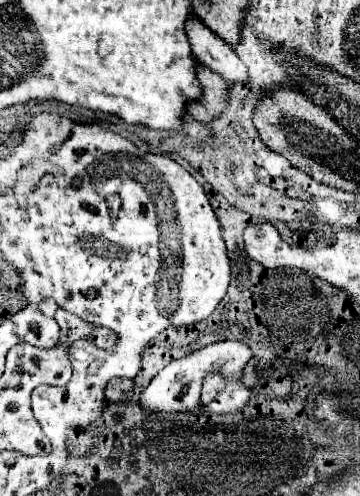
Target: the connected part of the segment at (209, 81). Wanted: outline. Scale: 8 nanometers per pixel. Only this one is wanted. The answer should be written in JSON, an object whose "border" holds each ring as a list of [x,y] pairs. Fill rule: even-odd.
{"border":[[[196,62],[196,72],[198,72],[196,78],[200,80],[202,88],[202,98],[192,100],[192,104],[188,104],[186,114],[190,114],[198,122],[208,124],[222,112],[224,104],[228,102],[226,80],[222,76],[216,76],[216,72],[212,72],[210,68],[204,68],[204,64],[200,62]]]}

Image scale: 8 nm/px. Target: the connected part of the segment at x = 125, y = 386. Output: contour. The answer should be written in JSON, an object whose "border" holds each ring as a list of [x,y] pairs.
{"border":[[[112,378],[108,382],[108,388],[106,388],[106,396],[110,402],[116,402],[116,400],[122,400],[130,394],[132,390],[132,382],[128,378]]]}

